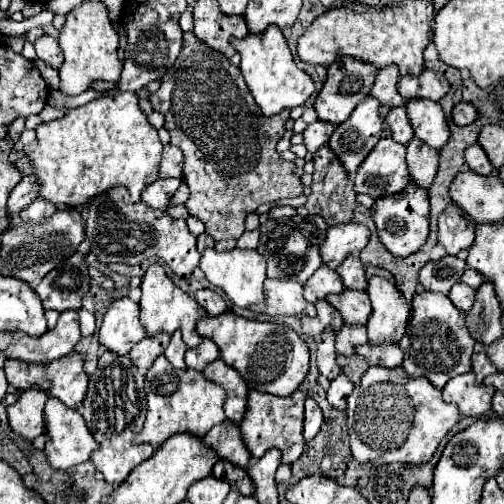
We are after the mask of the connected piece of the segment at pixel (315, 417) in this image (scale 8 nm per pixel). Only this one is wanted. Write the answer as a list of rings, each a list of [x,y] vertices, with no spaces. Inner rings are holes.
[[[308,398],[306,412],[304,412],[304,442],[306,444],[318,434],[320,424],[322,424],[322,412],[320,412],[318,404],[312,398]]]

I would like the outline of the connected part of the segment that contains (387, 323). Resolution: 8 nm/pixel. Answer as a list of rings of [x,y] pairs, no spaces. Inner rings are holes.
[[[384,270],[368,278],[368,290],[372,302],[372,314],[366,324],[370,344],[396,344],[408,326],[410,306],[400,296],[392,276]]]

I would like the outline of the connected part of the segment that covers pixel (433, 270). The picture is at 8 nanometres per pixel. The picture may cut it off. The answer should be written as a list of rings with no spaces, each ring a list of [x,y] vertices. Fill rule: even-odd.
[[[444,256],[438,262],[428,262],[420,270],[420,284],[430,292],[448,294],[466,270],[466,262],[458,256]]]

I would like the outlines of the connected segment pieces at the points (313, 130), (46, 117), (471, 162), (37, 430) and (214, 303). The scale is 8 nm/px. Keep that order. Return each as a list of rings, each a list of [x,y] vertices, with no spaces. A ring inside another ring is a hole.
[[[316,120],[316,122],[308,124],[308,128],[306,128],[304,134],[302,134],[302,136],[304,136],[304,146],[306,146],[306,150],[308,150],[310,154],[314,154],[318,148],[326,146],[328,140],[330,140],[330,136],[332,136],[332,132],[334,132],[332,124],[324,124],[322,120]]]
[[[45,105],[43,110],[40,112],[40,116],[43,122],[48,122],[61,118],[66,114],[66,112],[68,112],[68,108],[54,108],[49,105]]]
[[[472,144],[472,148],[468,148],[468,152],[464,152],[464,160],[466,160],[468,168],[474,170],[476,174],[490,176],[492,170],[494,170],[488,156],[486,156],[486,152],[478,144]]]
[[[30,388],[28,392],[22,392],[20,400],[6,408],[10,428],[30,442],[36,436],[40,436],[44,432],[42,414],[44,414],[46,400],[48,400],[48,396],[44,396],[44,392],[40,392],[40,390]]]
[[[210,288],[198,290],[198,292],[194,294],[194,300],[206,310],[208,316],[220,316],[220,314],[224,314],[224,312],[228,310],[224,298],[222,298],[216,290],[210,290]]]

